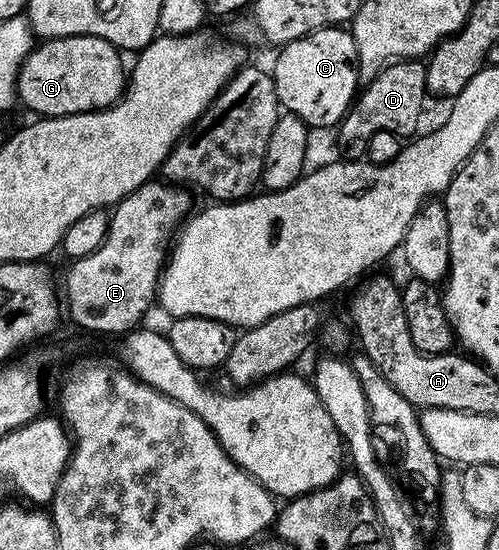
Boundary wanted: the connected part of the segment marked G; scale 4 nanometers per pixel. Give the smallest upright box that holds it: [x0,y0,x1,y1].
[16,35,126,116]

